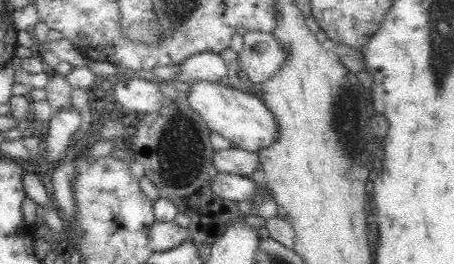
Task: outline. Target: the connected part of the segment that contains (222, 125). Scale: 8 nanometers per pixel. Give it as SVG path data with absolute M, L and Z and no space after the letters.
M197 79L186 83L188 84L186 100L190 104L190 109L202 116L210 130L222 135L224 139L245 151L257 153L275 143L277 127L274 116L264 106L256 90L242 92L231 88L226 82L210 83Z

